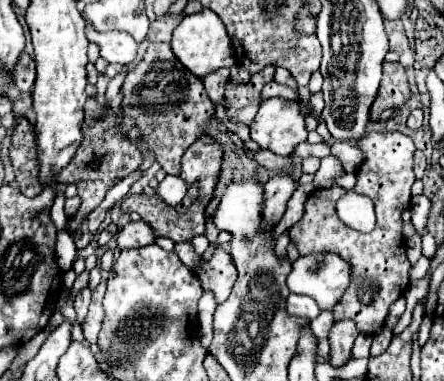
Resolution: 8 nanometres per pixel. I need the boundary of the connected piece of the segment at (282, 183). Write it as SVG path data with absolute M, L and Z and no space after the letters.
M277 174L269 178L265 184L265 206L263 206L263 222L261 230L267 230L269 224L277 224L285 214L287 200L297 190L297 182L291 174Z

